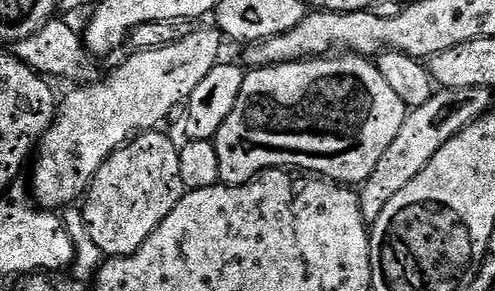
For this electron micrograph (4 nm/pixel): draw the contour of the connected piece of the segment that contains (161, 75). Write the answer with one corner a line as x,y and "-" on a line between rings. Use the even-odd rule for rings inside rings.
193,29
190,36
186,36
178,44
170,44
166,48
154,48
153,50
138,50
129,53
129,58
121,64
117,70
112,70
104,79
93,80
87,84
77,85
68,95
63,95
56,111
56,119
52,127
44,133
38,141
38,149
34,154
36,167
32,170
32,182
30,181
30,194
35,205
41,210
59,211
68,208
72,202
81,197
87,191
88,185
94,180
98,168
107,158
116,151
119,146
125,146
131,142
137,134
146,134
149,130
155,130
161,124
168,122
170,108
184,106
187,103
190,92
202,84
206,72
210,72
221,61
220,42
222,35
219,30

